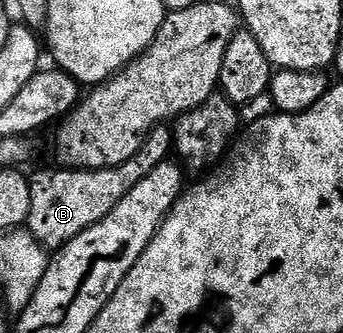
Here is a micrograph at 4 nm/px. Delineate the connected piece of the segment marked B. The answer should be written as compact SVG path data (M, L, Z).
M169 125L157 127L149 135L149 140L127 161L118 167L108 167L102 171L82 171L80 169L56 169L57 171L37 171L29 179L31 189L31 213L27 230L35 236L46 249L64 248L79 233L83 233L91 225L103 221L119 201L143 177L151 173L160 163L166 162L174 150L173 145L174 128Z

